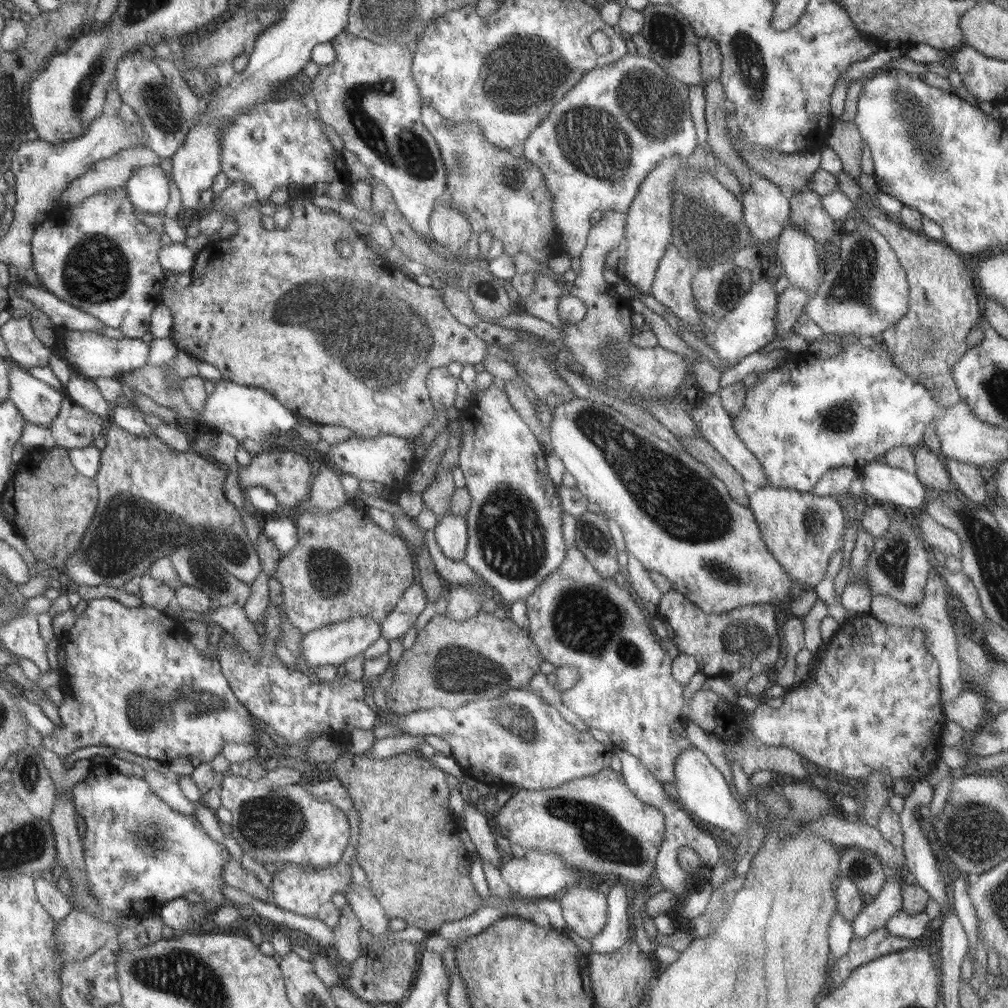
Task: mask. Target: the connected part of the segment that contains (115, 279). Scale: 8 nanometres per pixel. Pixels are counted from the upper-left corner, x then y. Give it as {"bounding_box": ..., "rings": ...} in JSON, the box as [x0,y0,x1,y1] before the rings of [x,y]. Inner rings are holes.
{"bounding_box":[32,186,167,339],"rings":[[[119,186],[116,190],[110,192],[101,192],[94,196],[85,198],[78,204],[71,205],[70,207],[62,208],[61,212],[54,214],[47,218],[44,223],[38,225],[36,231],[33,233],[32,251],[33,251],[33,269],[35,274],[40,277],[42,286],[51,293],[54,293],[57,297],[60,297],[64,302],[68,302],[72,306],[95,316],[100,322],[103,322],[110,328],[118,328],[122,331],[122,334],[126,338],[141,339],[148,330],[150,330],[150,312],[156,304],[162,304],[162,290],[164,288],[164,282],[166,282],[167,276],[164,276],[164,268],[160,263],[160,250],[163,244],[160,244],[160,234],[154,232],[152,228],[148,228],[142,220],[138,220],[134,216],[134,207],[130,204],[131,200],[128,200],[126,192],[126,186]]]}

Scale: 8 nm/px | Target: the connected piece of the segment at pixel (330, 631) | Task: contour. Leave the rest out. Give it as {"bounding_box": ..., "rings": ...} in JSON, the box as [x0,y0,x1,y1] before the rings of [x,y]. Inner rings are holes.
{"bounding_box":[300,616,381,671],"rings":[[[355,616],[339,623],[330,623],[328,626],[314,629],[301,640],[300,654],[306,660],[311,671],[321,666],[335,666],[345,664],[347,660],[362,655],[370,646],[381,638],[381,623],[367,616]]]}

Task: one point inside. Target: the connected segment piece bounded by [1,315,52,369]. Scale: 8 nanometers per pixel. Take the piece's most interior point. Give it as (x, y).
(26, 349)

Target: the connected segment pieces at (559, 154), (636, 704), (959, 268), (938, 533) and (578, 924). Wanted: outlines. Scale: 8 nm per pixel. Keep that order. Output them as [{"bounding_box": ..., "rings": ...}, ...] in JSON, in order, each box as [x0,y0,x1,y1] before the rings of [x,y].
[{"bounding_box":[522,55,696,257],"rings":[[[629,55],[623,56],[622,59],[617,60],[608,66],[602,68],[595,68],[594,71],[582,77],[582,81],[568,94],[565,98],[561,99],[553,107],[551,114],[535,128],[528,139],[524,142],[524,152],[522,157],[526,157],[531,163],[534,163],[541,173],[545,174],[545,185],[547,191],[551,192],[553,196],[554,208],[554,224],[557,225],[558,230],[561,232],[561,246],[563,251],[569,254],[570,257],[579,257],[581,252],[585,250],[586,241],[588,239],[588,232],[591,230],[592,223],[590,223],[591,214],[594,211],[614,211],[627,213],[636,198],[641,184],[644,182],[649,172],[657,166],[661,160],[680,155],[685,161],[694,152],[696,148],[696,128],[694,122],[690,118],[690,110],[688,110],[688,86],[684,82],[672,77],[669,73],[665,72],[665,68],[657,63],[652,57]]]},{"bounding_box":[525,545,696,784],"rings":[[[576,545],[571,546],[565,554],[565,561],[559,571],[555,571],[552,575],[544,580],[533,591],[533,594],[525,598],[527,615],[529,618],[529,634],[533,639],[534,644],[537,645],[545,660],[552,663],[556,668],[573,666],[578,669],[579,677],[576,684],[569,690],[562,692],[562,703],[574,714],[577,714],[582,721],[589,727],[597,728],[606,732],[610,736],[614,746],[632,754],[643,762],[643,765],[650,770],[650,772],[663,784],[663,782],[675,782],[676,768],[675,760],[685,748],[696,747],[688,740],[686,727],[690,720],[684,718],[684,700],[682,700],[682,692],[684,687],[688,684],[680,684],[676,678],[672,678],[672,658],[660,642],[656,642],[656,634],[652,634],[652,628],[648,626],[648,620],[644,616],[644,612],[638,608],[638,604],[630,598],[628,591],[624,587],[616,585],[611,578],[602,578],[600,573],[594,569],[594,566],[586,559],[584,553],[577,549]]]},{"bounding_box":[835,170,982,407],"rings":[[[842,170],[835,173],[835,177],[839,191],[854,203],[854,214],[859,221],[867,223],[886,237],[908,274],[910,311],[898,323],[881,332],[887,351],[902,372],[910,373],[915,381],[918,377],[932,378],[935,384],[934,396],[941,407],[954,406],[962,398],[954,382],[952,368],[969,349],[966,336],[970,329],[976,329],[976,324],[982,317],[978,305],[980,297],[978,290],[974,290],[971,266],[966,265],[965,258],[943,241],[930,240],[921,232],[902,228],[890,220],[887,213],[880,213],[873,207],[866,208],[863,191],[849,173]]]},{"bounding_box":[916,509,962,557],"rings":[[[922,509],[916,511],[918,524],[922,529],[923,538],[930,543],[933,549],[944,553],[946,557],[961,557],[962,540],[956,532],[938,524],[928,513]]]},{"bounding_box":[558,885,608,939],"rings":[[[573,885],[558,900],[566,928],[583,939],[598,936],[606,927],[608,906],[605,889],[600,885],[581,888]]]}]

